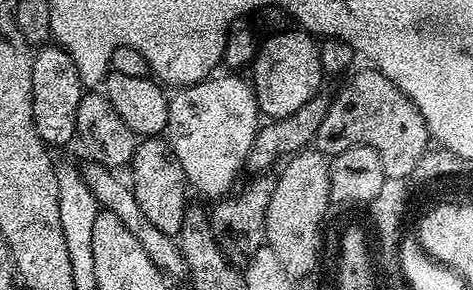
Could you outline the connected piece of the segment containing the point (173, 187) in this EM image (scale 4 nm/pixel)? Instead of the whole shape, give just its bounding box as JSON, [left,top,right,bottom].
[129,136,189,238]

